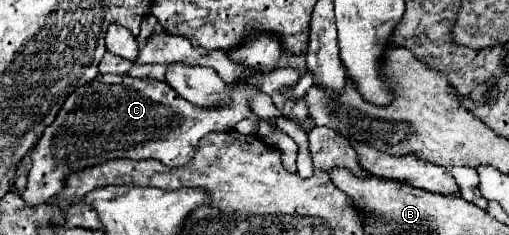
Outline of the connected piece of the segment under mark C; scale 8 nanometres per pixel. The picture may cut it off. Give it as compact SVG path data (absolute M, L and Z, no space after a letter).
M114 73L98 75L88 85L68 95L60 113L56 115L56 121L48 125L48 129L44 131L44 135L32 149L32 169L28 173L28 187L22 193L24 203L42 205L64 189L66 177L70 173L94 167L104 161L120 159L120 157L122 159L158 159L168 167L188 165L188 161L192 161L198 149L198 143L204 135L212 131L232 131L238 121L252 117L250 99L258 95L260 89L244 79L230 83L228 89L230 89L230 99L232 99L230 105L202 109L192 103L186 103L186 99L182 99L176 91L170 91L168 83L158 81L158 79L134 79L128 75L114 75Z

